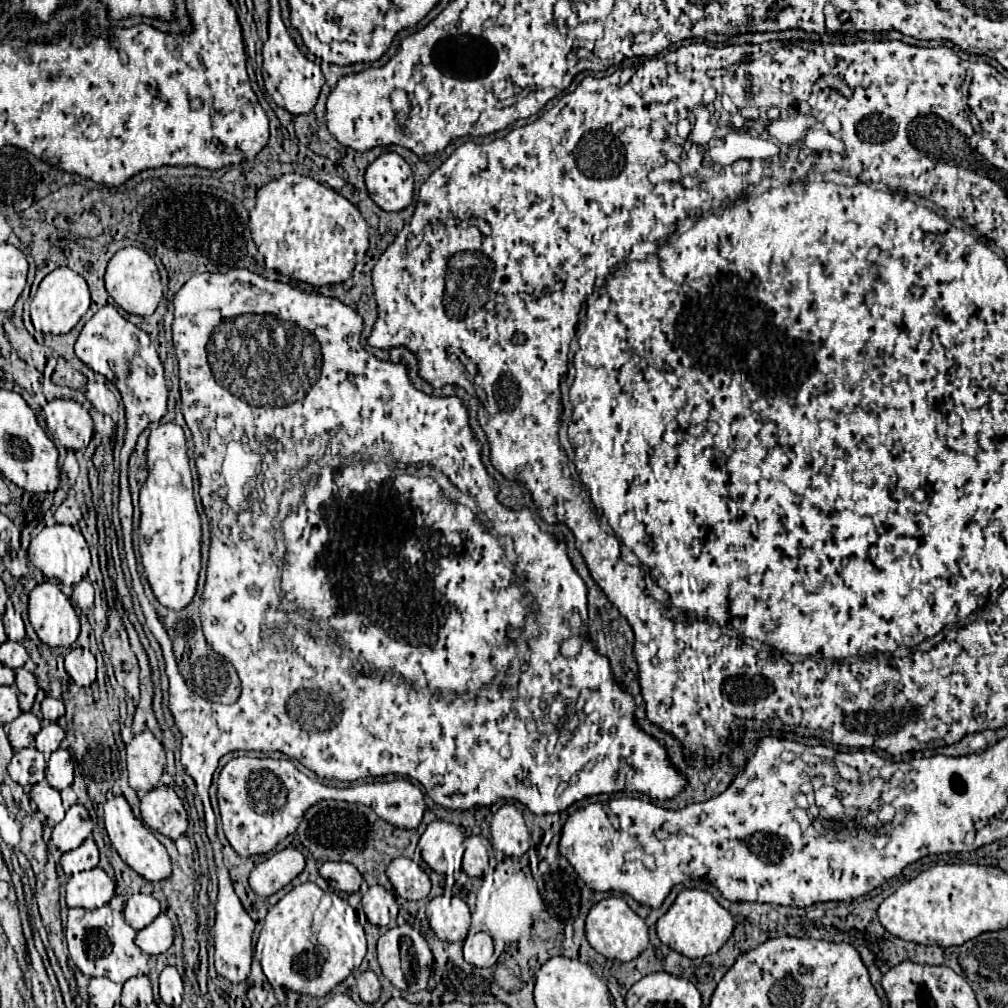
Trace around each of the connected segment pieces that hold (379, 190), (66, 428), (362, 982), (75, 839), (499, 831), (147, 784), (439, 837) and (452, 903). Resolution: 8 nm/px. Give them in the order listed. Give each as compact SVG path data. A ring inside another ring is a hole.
M394 152L378 156L366 170L370 198L386 212L398 212L412 204L414 176L404 158Z
M56 398L42 408L46 426L52 430L54 438L68 450L86 448L92 438L92 418L88 410L76 400Z
M372 970L362 972L356 980L356 986L358 986L358 994L360 994L362 1002L374 1004L380 998L380 980Z
M74 804L66 810L66 818L54 826L52 844L60 852L74 850L90 836L92 828L94 828L94 824L90 820L88 810L82 804Z
M504 804L490 822L492 846L506 856L522 856L530 848L530 832L514 804Z
M144 730L126 744L128 782L136 792L152 790L164 772L166 754L164 746L154 738L150 730Z
M434 820L428 824L426 832L420 838L422 858L434 872L445 874L445 880L448 870L452 870L452 873L447 875L454 877L454 866L464 852L462 842L464 834L460 832L460 828L444 820Z
M434 896L426 918L434 934L444 942L464 942L470 928L470 910L458 896Z

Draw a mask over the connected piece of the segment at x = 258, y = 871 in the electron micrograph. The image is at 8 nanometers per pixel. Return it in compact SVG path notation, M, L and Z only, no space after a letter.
M284 848L264 862L260 862L250 872L250 888L258 896L272 896L278 890L282 890L286 884L290 884L300 872L304 870L304 856L298 850Z

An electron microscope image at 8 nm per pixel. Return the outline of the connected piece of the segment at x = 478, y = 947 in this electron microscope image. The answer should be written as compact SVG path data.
M486 932L470 934L464 942L464 960L470 962L472 966L478 966L478 968L492 966L496 962L492 938Z

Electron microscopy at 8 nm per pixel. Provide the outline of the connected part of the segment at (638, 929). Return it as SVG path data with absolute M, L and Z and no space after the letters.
M612 896L606 900L600 900L598 904L594 904L586 916L586 938L590 942L590 946L600 952L606 958L612 960L622 960L628 962L632 958L636 958L642 950L646 950L648 946L648 926L644 924L644 920L630 910L630 906L626 904L624 898Z

